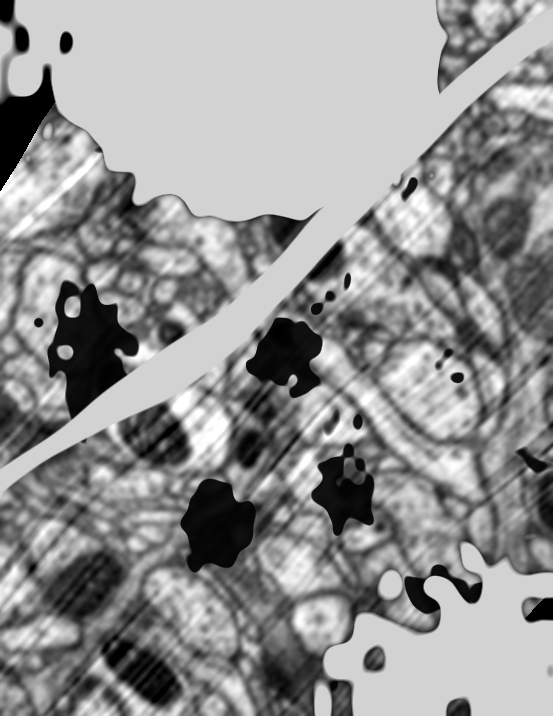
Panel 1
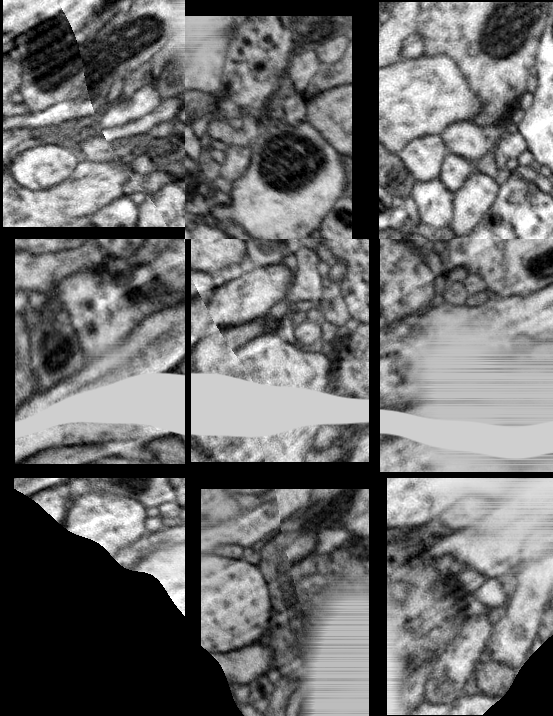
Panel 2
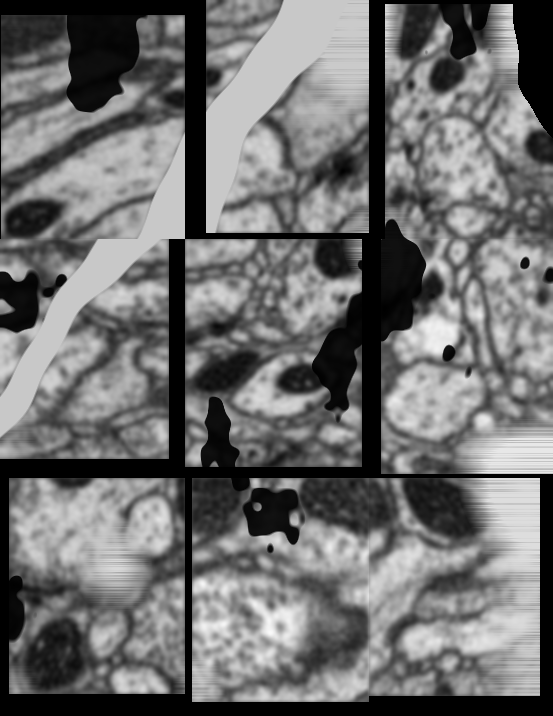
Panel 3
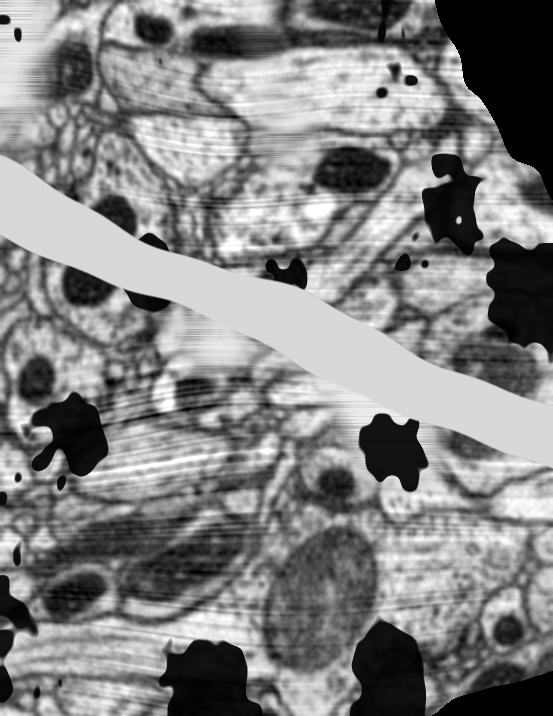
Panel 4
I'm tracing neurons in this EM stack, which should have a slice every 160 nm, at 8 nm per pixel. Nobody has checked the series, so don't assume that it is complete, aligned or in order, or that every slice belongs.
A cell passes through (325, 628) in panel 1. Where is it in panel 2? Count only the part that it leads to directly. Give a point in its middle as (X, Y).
(43, 166)

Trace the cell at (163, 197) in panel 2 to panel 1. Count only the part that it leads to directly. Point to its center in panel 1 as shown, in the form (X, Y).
(311, 527)

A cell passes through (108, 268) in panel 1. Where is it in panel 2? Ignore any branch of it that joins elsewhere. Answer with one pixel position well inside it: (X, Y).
(465, 138)

